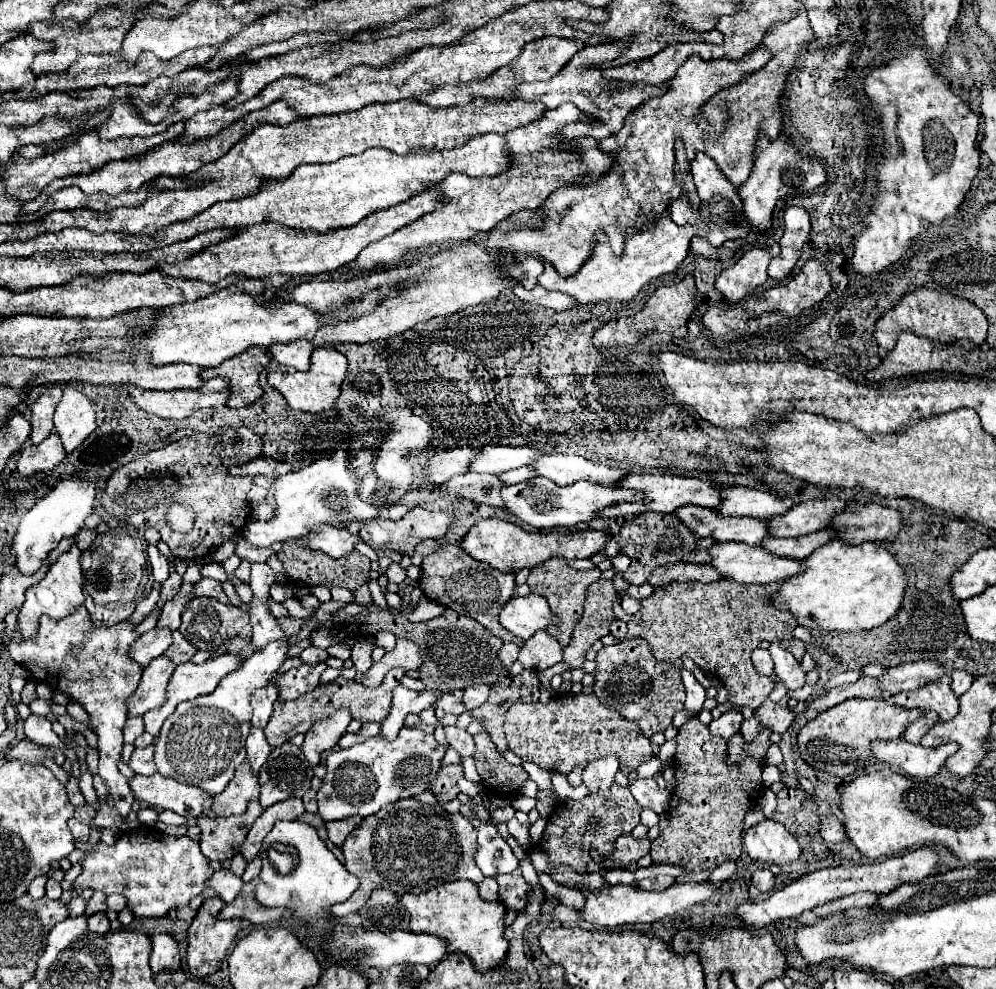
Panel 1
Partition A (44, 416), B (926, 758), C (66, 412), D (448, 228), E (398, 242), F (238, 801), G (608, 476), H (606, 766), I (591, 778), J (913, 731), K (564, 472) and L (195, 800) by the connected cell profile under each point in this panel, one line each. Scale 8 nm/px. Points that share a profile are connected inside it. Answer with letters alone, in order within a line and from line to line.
A
B
C
D E
F
G K
H I
J
L

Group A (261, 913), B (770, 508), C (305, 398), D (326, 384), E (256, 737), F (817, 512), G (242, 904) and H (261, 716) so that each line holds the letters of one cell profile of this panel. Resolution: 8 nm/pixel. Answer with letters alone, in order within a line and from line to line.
A G
B
C D
E
F
H

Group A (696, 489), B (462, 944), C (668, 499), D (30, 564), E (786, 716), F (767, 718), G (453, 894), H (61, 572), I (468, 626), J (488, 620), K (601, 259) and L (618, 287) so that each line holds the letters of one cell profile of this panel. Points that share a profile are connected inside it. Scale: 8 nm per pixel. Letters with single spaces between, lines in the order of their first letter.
A C
B G
D
E F
H
I
J
K L

